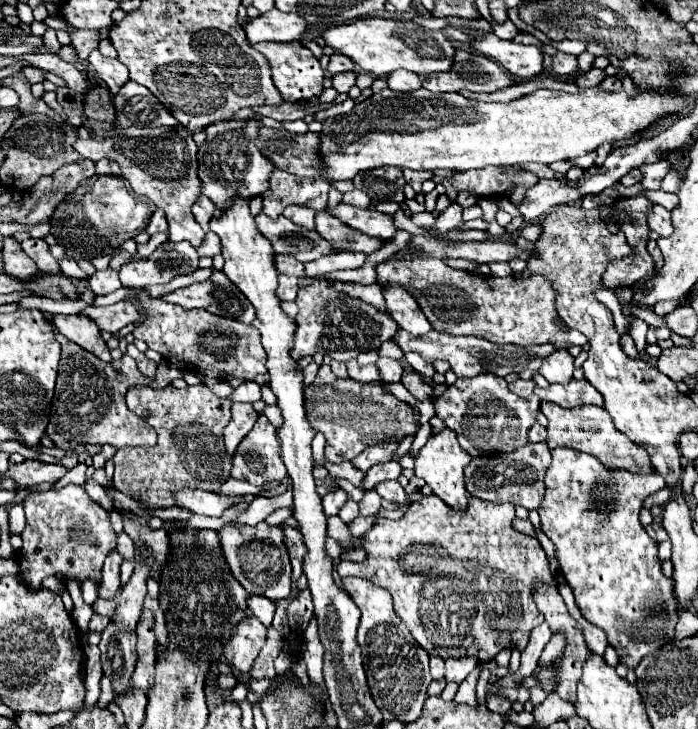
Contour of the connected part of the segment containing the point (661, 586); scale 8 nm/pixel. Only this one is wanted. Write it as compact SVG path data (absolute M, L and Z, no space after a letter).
M573 448L551 450L551 458L551 466L545 474L545 496L539 506L541 530L555 544L561 572L573 590L583 618L607 634L619 660L633 670L647 654L675 638L679 602L673 592L673 578L663 576L657 558L657 542L649 538L639 522L643 500L659 492L665 482L657 474L631 474L627 470L615 470L615 474L609 474L613 470L607 464Z

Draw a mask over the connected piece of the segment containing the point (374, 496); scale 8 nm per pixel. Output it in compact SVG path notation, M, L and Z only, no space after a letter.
M375 490L365 492L363 500L359 502L359 514L361 516L373 516L373 514L377 514L379 508L381 508L381 496Z

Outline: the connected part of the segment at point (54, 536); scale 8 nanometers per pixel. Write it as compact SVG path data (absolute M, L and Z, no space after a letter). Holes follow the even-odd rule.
M69 484L61 490L49 490L49 492L39 492L39 494L29 494L23 502L25 508L25 516L27 516L27 526L21 532L23 538L23 548L17 552L17 560L19 560L19 568L21 568L21 576L33 586L39 588L41 580L47 576L53 576L55 572L65 574L67 578L79 578L81 582L91 578L91 580L101 580L101 568L103 562L107 558L109 552L115 550L117 546L117 534L113 532L113 526L109 522L109 512L103 510L97 502L93 502L89 498L89 494L85 492L83 486L75 486ZM53 556L61 556L61 566L53 566L53 562L49 562L49 558Z

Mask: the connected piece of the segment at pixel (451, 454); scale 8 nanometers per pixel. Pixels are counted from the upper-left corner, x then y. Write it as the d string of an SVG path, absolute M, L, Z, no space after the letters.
M447 428L447 430L441 430L439 434L433 434L429 442L421 448L419 456L415 458L415 476L423 478L431 486L433 494L437 494L451 510L465 512L469 494L465 488L463 470L469 466L469 462L471 462L471 456L459 446L457 436Z

